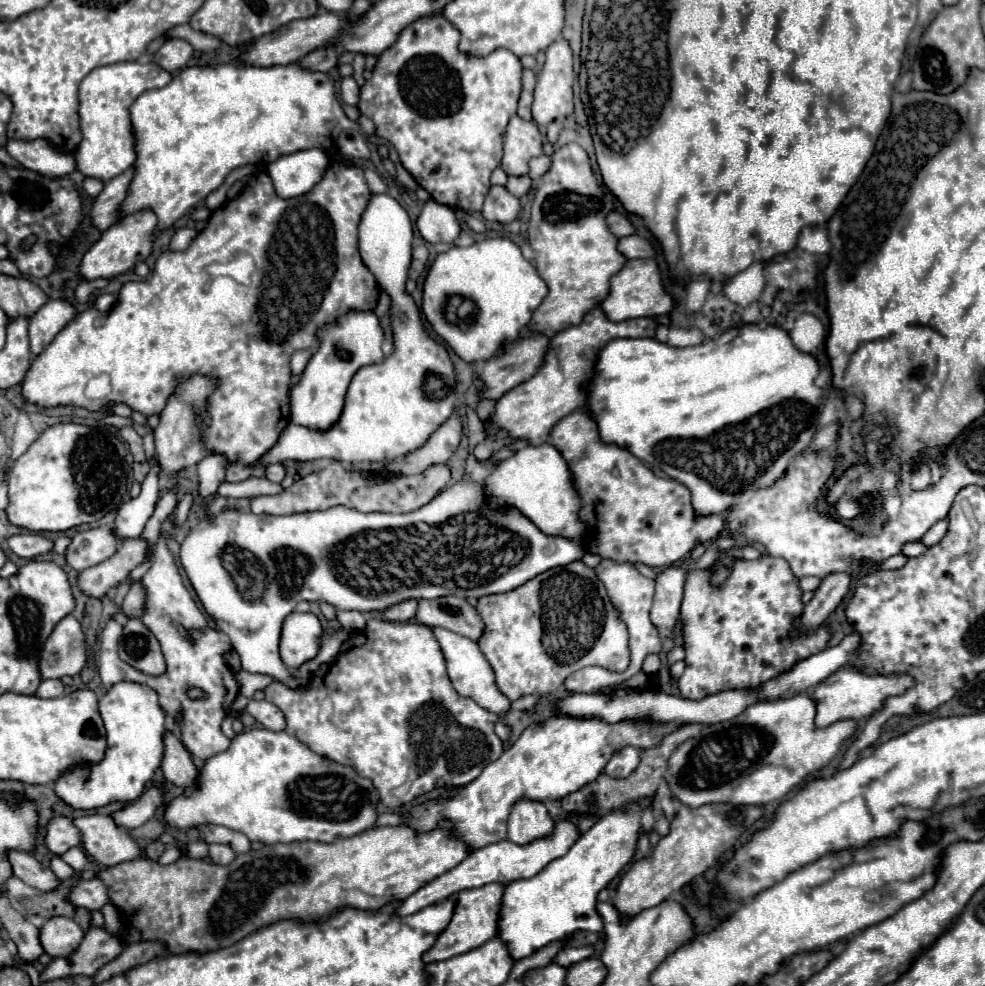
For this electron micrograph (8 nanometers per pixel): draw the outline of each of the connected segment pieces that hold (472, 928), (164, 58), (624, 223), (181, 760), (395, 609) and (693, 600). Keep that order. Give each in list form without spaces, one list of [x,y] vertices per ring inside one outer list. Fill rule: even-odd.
[[[486,884],[482,888],[472,888],[472,890],[458,892],[452,920],[444,928],[444,932],[440,932],[440,936],[436,938],[436,944],[428,952],[424,952],[424,956],[422,956],[424,964],[448,960],[452,956],[464,954],[468,950],[474,950],[474,948],[482,946],[484,942],[492,940],[496,936],[496,932],[498,932],[496,922],[498,922],[498,908],[500,908],[502,892],[504,892],[502,884]]]
[[[170,38],[170,40],[166,40],[166,44],[156,54],[152,54],[152,60],[160,68],[164,68],[166,72],[176,74],[178,70],[182,70],[188,64],[192,52],[194,50],[192,50],[192,46],[186,40]]]
[[[610,212],[610,214],[606,216],[606,224],[608,224],[608,230],[610,230],[616,238],[622,238],[622,236],[630,236],[630,234],[634,234],[634,228],[632,228],[630,220],[628,220],[624,214]]]
[[[172,732],[164,734],[164,758],[162,758],[160,768],[164,772],[164,778],[180,788],[194,784],[194,780],[198,776],[198,770],[192,762],[190,752],[184,748],[184,744]]]
[[[404,600],[400,604],[394,604],[392,608],[386,608],[382,610],[382,616],[386,620],[394,620],[394,622],[406,622],[406,620],[412,620],[414,614],[416,614],[416,600]]]
[[[762,556],[754,562],[738,558],[730,578],[718,588],[708,584],[708,570],[688,572],[680,610],[686,650],[686,670],[678,680],[680,696],[700,700],[730,688],[754,688],[798,660],[824,650],[830,638],[826,626],[820,626],[810,636],[788,638],[792,618],[804,606],[800,596],[798,578],[782,558]]]

